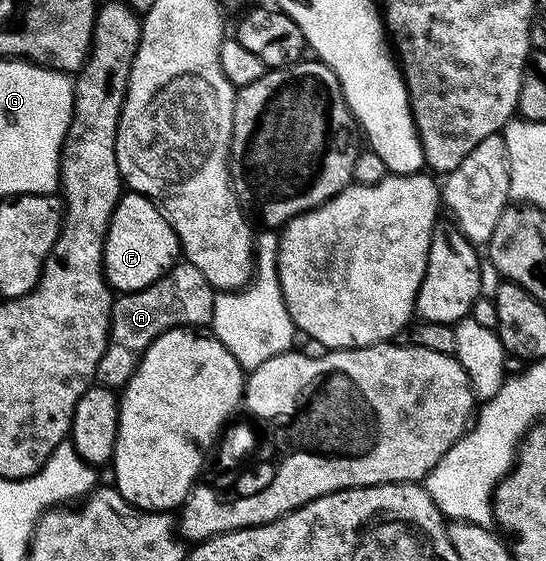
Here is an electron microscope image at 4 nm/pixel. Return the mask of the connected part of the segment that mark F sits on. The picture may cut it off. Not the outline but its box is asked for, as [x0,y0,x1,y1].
[102,190,179,294]

